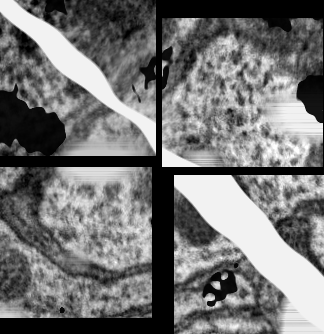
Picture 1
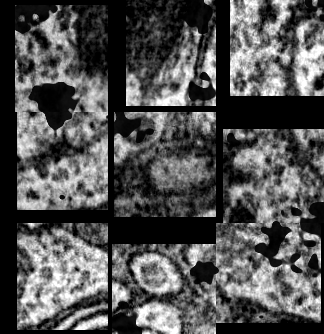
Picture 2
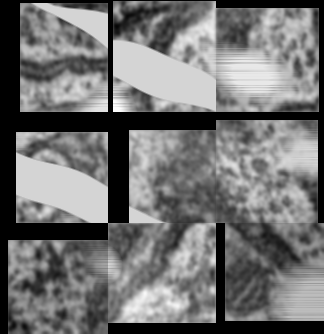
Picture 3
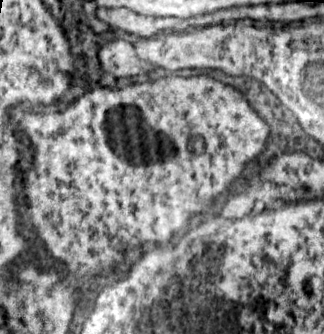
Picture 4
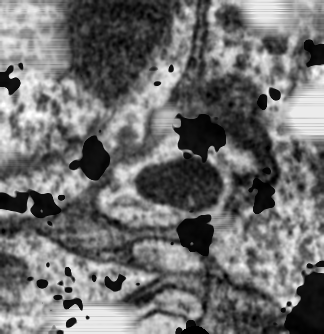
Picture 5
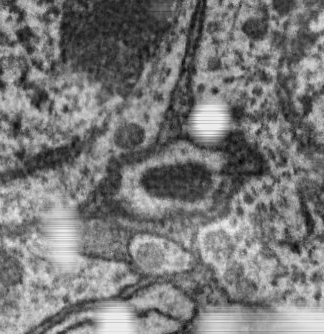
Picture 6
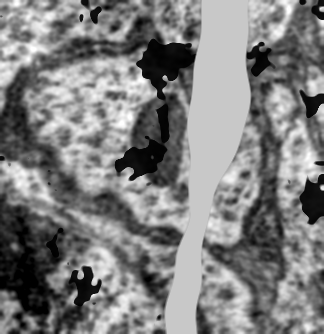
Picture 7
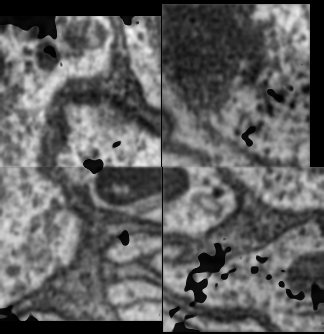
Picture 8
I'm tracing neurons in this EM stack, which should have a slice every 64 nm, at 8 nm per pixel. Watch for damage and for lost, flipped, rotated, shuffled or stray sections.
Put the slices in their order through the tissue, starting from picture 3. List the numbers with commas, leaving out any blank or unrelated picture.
3, 1, 4, 7, 8, 5, 6, 2

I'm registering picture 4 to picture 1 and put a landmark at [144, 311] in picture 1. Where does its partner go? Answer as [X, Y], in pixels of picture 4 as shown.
[184, 23]

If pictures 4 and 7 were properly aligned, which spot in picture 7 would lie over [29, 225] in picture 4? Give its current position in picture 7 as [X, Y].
[30, 61]

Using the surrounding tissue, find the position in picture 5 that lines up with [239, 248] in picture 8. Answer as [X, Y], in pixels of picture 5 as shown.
[84, 251]

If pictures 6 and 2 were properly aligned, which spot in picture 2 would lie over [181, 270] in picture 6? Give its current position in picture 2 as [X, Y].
[185, 290]

